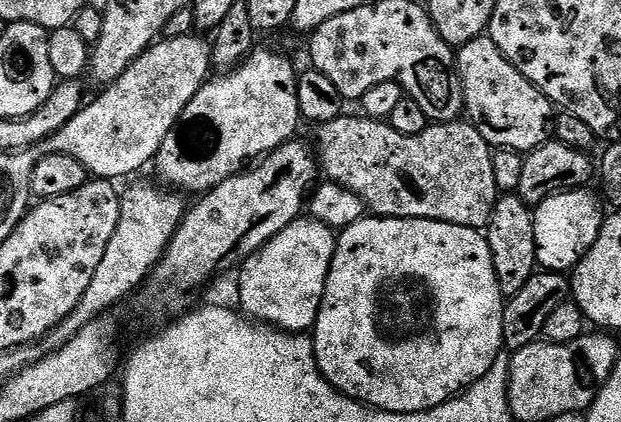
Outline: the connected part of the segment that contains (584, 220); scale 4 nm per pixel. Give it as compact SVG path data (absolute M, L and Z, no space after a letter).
M586 188L568 189L553 193L540 201L533 209L533 239L535 260L544 270L566 274L574 270L579 260L593 247L605 220L605 212L599 206L600 198L586 193Z

